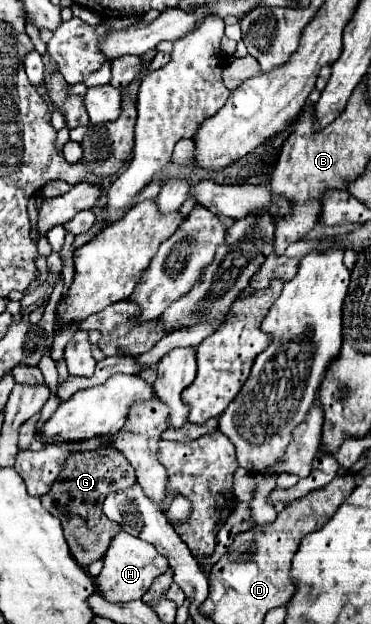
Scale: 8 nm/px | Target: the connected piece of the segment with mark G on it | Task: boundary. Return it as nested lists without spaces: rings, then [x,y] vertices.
[[[103,445],[101,449],[75,453],[67,459],[65,469],[59,473],[51,491],[41,497],[43,507],[55,515],[65,531],[65,541],[71,549],[75,561],[85,569],[93,561],[101,559],[111,543],[111,539],[121,531],[119,523],[113,523],[103,515],[103,501],[107,495],[127,489],[135,483],[135,471],[131,463],[111,445]]]

